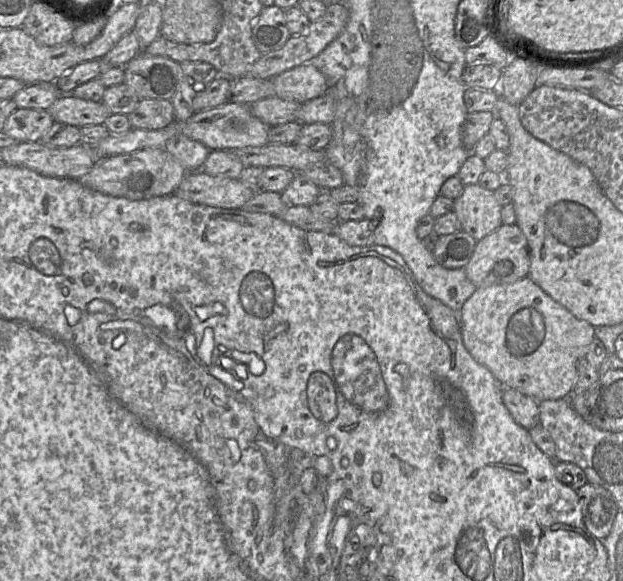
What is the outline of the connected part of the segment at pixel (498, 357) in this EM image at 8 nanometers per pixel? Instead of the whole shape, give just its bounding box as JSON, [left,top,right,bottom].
[458,276,595,402]

